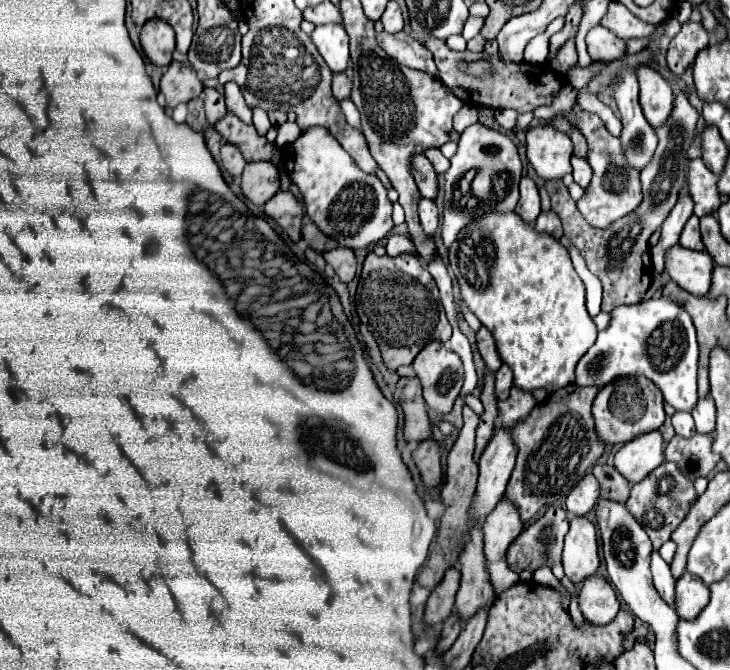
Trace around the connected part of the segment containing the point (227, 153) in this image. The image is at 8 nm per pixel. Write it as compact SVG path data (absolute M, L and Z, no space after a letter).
M222 144L220 156L222 156L222 164L224 164L226 172L228 172L232 178L236 178L236 176L242 174L242 170L244 170L244 166L246 166L246 160L244 160L244 156L240 154L240 150L238 150L236 146L232 146L232 144Z

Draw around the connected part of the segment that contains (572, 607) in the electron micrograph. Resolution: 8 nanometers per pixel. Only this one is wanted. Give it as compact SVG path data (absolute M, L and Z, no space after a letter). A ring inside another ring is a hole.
M577 588L575 594L570 598L568 611L573 621L575 622L575 624L577 626L580 626L584 622L584 617L582 616L582 613L578 606L578 592L579 592L579 589Z

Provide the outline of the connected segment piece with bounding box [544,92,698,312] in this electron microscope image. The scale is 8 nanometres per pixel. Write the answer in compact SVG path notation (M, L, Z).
M680 92L674 100L674 110L670 118L666 120L664 126L656 130L658 134L658 148L652 158L652 164L648 164L640 172L640 182L642 182L642 202L636 208L636 212L620 218L620 222L614 222L606 230L596 230L594 226L588 226L584 222L584 216L578 212L574 200L568 194L568 188L562 184L562 180L552 180L546 182L544 188L550 194L552 200L552 212L558 214L560 210L560 220L564 228L564 236L576 246L586 260L588 270L598 276L598 280L604 286L604 296L602 296L602 312L612 312L616 306L622 304L638 304L646 296L650 284L652 284L652 264L650 264L650 248L648 248L648 238L656 228L662 226L666 216L670 214L672 206L678 200L680 186L684 184L686 178L686 166L688 166L688 148L692 146L694 134L696 134L696 122L698 122L698 112L690 106L688 98L684 92Z

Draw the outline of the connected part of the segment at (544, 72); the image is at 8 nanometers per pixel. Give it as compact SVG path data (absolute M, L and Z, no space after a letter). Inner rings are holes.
M428 36L426 40L426 48L432 52L434 62L438 66L440 72L440 80L452 88L454 96L458 96L462 102L470 104L470 106L488 106L488 108L512 108L516 112L532 112L538 106L548 106L552 102L552 98L560 92L560 88L564 86L562 78L556 78L558 74L552 72L550 68L542 66L532 66L532 64L502 64L500 56L488 56L482 54L468 54L468 52L452 52L444 40L432 38ZM466 58L484 58L492 64L494 74L488 74L488 78L472 78L470 74L464 74L464 70L460 70L460 62L464 62Z

